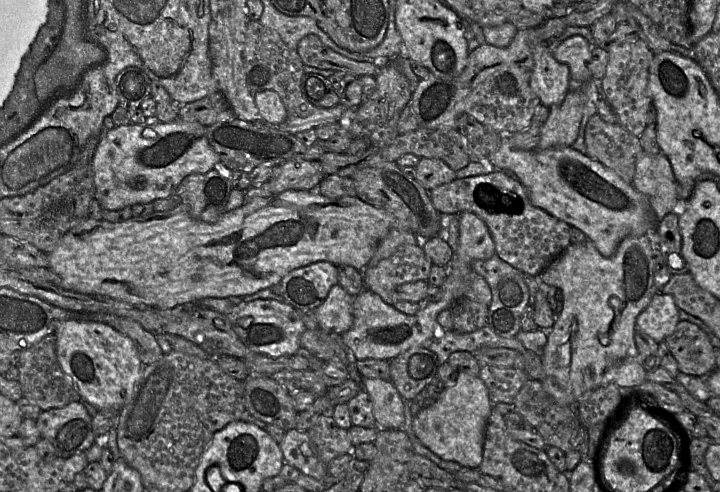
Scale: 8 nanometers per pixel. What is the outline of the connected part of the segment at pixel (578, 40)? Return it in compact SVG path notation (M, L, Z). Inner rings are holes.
M574 35L560 42L552 55L557 61L568 66L572 80L585 83L591 79L588 69L591 48L585 38Z

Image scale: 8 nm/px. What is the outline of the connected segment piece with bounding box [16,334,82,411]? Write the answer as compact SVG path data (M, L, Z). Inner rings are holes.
M54 334L48 335L38 343L22 350L16 367L19 370L18 382L23 396L35 403L42 411L62 408L72 402L81 401L80 394L58 362Z

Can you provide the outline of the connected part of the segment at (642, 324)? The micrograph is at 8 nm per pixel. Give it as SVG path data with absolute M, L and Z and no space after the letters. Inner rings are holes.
M656 292L648 306L636 318L636 328L657 343L673 333L680 321L679 309L673 296Z

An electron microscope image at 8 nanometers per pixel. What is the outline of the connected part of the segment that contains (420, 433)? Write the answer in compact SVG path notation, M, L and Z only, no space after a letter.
M459 372L453 386L445 387L433 404L413 417L412 430L440 458L477 469L483 460L485 428L493 406L483 381L478 376Z

